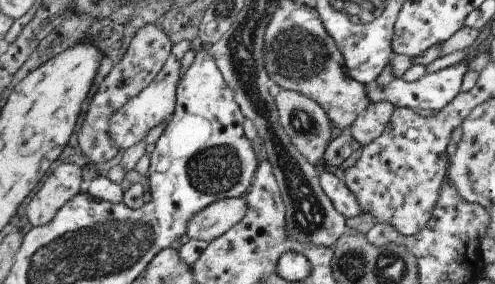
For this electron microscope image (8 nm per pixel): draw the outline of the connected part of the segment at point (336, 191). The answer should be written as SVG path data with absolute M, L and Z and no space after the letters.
M331 168L320 174L321 187L331 198L335 209L345 217L353 217L363 213L363 207L354 191L344 182L340 173L331 173Z

